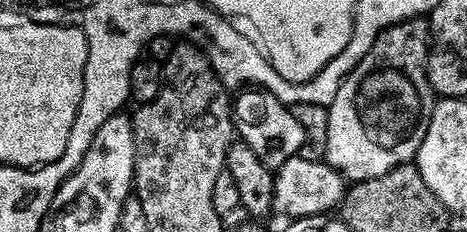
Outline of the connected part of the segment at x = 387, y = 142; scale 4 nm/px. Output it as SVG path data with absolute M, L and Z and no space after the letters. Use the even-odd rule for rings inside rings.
M427 18L409 19L407 23L395 23L370 45L370 49L356 63L356 68L340 82L338 93L327 104L328 128L323 162L339 171L345 180L361 183L370 177L382 177L390 169L412 163L420 153L422 137L426 137L426 125L430 125L430 113L434 92L428 83L426 60L430 55L430 23Z

